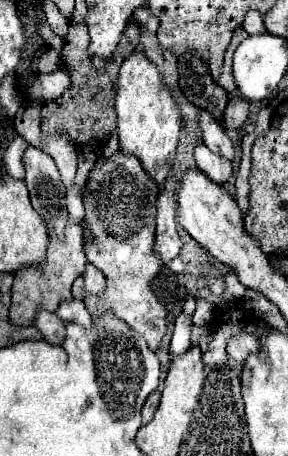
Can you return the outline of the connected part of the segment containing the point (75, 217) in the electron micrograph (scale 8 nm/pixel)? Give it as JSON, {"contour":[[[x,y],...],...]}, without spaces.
{"contour":[[[74,188],[68,190],[66,200],[68,200],[68,213],[70,220],[76,222],[76,224],[80,224],[82,218],[84,218],[84,206],[82,206],[80,198],[74,194]]]}

